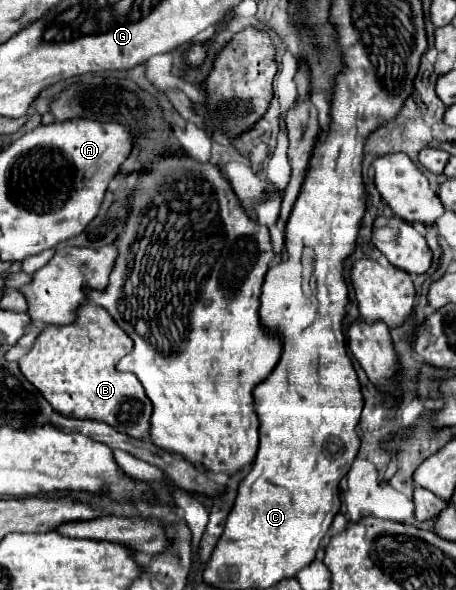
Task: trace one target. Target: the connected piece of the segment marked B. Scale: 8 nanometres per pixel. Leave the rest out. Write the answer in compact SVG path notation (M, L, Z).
M84 302L78 306L72 324L44 326L34 346L18 360L18 366L26 380L40 390L56 412L72 418L106 422L132 438L148 438L152 404L134 374L116 370L118 360L130 350L130 336L112 316L102 306Z

